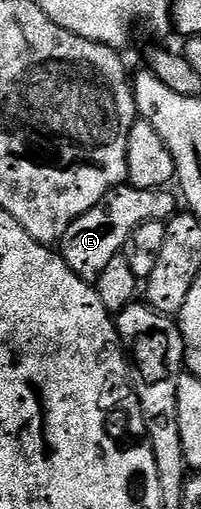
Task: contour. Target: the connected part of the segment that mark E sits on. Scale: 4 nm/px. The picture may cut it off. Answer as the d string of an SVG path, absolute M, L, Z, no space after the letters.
M125 183L119 189L107 193L99 203L90 207L90 211L86 211L86 215L74 219L74 223L66 227L64 236L58 242L58 252L70 267L70 271L74 271L74 275L86 282L95 283L102 267L106 267L106 263L118 256L131 241L134 229L147 221L167 222L168 218L176 216L178 197L175 192L168 192L172 191L167 188L139 189Z

